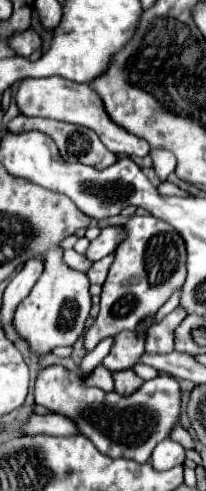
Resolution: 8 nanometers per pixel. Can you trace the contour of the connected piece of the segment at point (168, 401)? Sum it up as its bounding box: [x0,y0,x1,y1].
[35,365,181,463]

